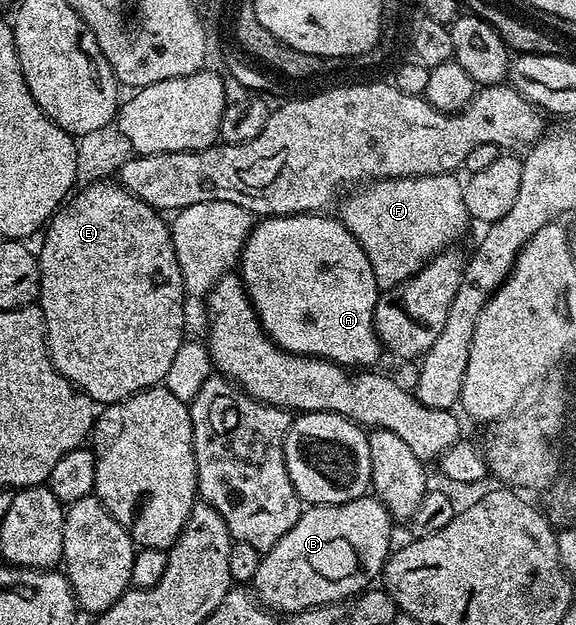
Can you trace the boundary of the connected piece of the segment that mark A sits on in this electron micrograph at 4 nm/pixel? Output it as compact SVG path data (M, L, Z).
M328 214L270 216L261 219L253 227L248 236L248 241L244 243L244 248L240 251L238 275L244 282L244 288L248 291L248 297L260 318L260 324L263 325L264 332L280 348L288 352L297 352L300 356L317 356L319 360L328 360L332 364L339 364L349 370L364 370L369 366L375 365L372 363L379 358L380 352L382 353L381 342L373 328L376 300L380 297L381 289L376 283L376 275L370 266L370 258L366 258L366 250L362 250L362 246L354 238L354 234L350 234L348 227L339 218L332 217L331 220L330 217L324 215Z

